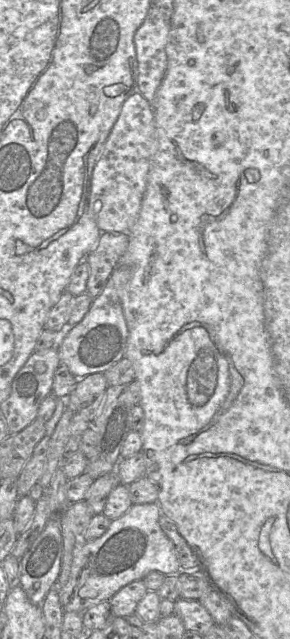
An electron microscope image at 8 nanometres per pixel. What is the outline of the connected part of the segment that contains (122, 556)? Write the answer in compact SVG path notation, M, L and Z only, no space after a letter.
M158 503L132 504L129 510L112 520L107 531L99 538L79 542L73 551L71 572L66 585L58 590L59 600L65 612L83 613L88 608L109 601L115 593L127 584L144 579L153 571L164 575L179 574L181 566L174 543L160 526L161 508Z

